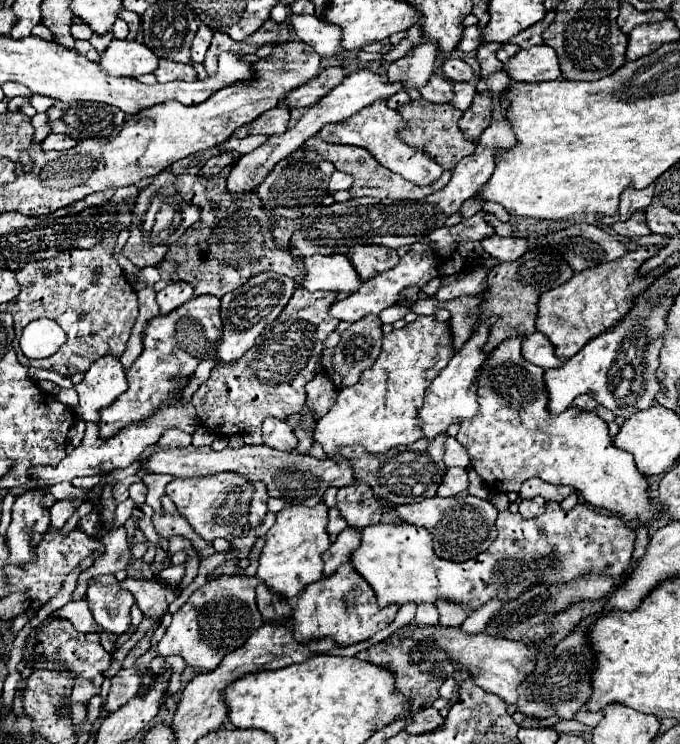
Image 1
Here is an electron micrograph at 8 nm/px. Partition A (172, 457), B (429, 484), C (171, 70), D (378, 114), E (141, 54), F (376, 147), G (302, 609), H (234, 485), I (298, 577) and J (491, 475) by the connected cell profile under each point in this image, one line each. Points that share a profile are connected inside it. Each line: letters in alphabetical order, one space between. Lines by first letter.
A
B
C
D F
E
G
H
I
J

